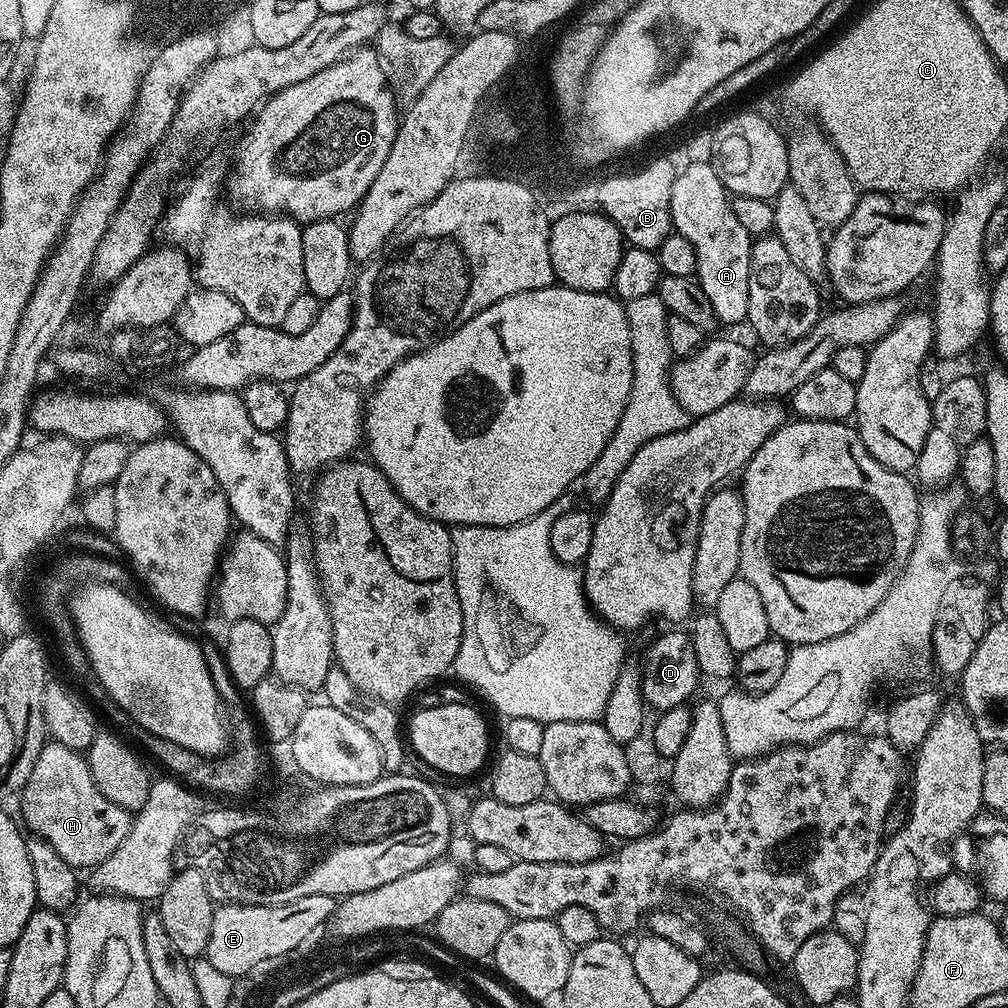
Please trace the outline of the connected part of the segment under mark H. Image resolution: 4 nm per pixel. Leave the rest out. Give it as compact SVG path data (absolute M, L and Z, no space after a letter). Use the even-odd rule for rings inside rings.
M55 742L45 743L44 748L38 754L38 762L34 762L34 770L30 770L30 778L18 793L20 800L20 816L24 819L23 827L27 829L33 837L50 842L54 850L58 850L58 855L62 857L62 862L66 862L71 868L77 870L91 870L118 849L122 840L126 838L127 832L132 825L133 817L128 809L110 802L98 790L94 778L88 769L87 759L81 753L70 750L66 746Z

